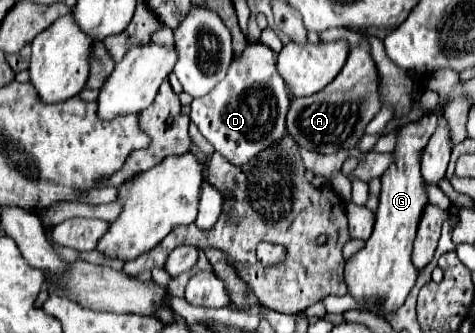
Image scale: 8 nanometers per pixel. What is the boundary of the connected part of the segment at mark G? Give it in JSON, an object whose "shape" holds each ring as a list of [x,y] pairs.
{"shape":[[[437,113],[423,117],[417,123],[409,123],[401,127],[397,133],[395,145],[395,159],[389,169],[381,175],[381,193],[379,193],[379,207],[375,213],[375,229],[365,247],[355,253],[345,265],[345,281],[349,293],[361,301],[365,297],[377,295],[383,297],[383,305],[379,307],[377,315],[385,311],[393,311],[403,305],[405,297],[415,285],[417,269],[411,267],[411,251],[417,233],[419,219],[423,215],[423,207],[429,205],[425,193],[425,179],[421,175],[421,151],[425,149],[427,141],[431,139],[437,125]]]}

